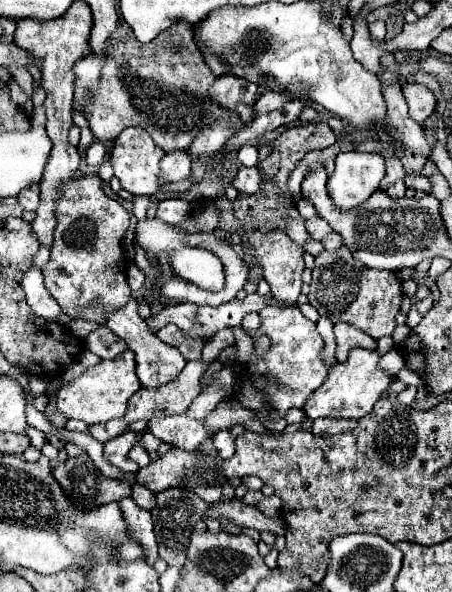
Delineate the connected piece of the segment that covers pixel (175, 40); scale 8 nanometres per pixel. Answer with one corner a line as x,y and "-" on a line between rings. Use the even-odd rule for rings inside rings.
122,22
110,38
110,54
102,68
100,86
92,94
90,106
86,106
88,126
102,142
114,140
128,126
140,126
164,152
186,150
198,130
228,114
208,94
214,80
216,76
194,44
194,32
188,22
170,26
148,44
138,42
130,26

